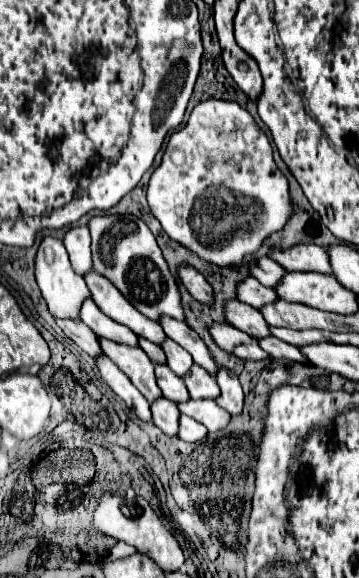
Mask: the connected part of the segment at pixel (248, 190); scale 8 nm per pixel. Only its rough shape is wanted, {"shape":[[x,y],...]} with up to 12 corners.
{"shape":[[236,102],[170,136],[148,204],[172,240],[242,264],[292,216]]}

